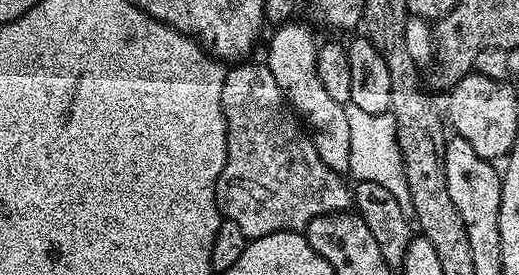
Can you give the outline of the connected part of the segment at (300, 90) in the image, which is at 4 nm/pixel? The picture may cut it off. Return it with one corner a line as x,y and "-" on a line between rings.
291,29
272,30
275,32
271,35
271,44
268,45
267,56
265,56
267,68
273,73
277,85
283,88
283,98
298,112
302,122
313,132
317,157
321,157
325,161
325,165
330,167
346,168
347,118
345,117
345,106
333,101
333,97
329,97
329,93
325,93
325,89
321,89
321,81
315,72
317,39
314,39
307,31
287,30

